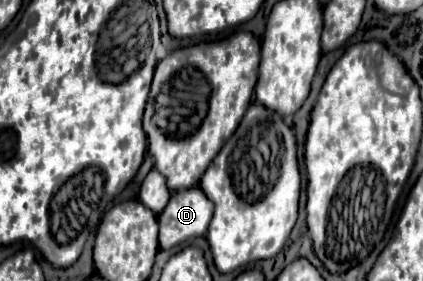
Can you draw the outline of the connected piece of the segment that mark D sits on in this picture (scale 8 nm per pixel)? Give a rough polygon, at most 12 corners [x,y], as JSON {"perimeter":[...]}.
{"perimeter":[[198,186],[158,214],[160,248],[202,236],[214,204]]}

